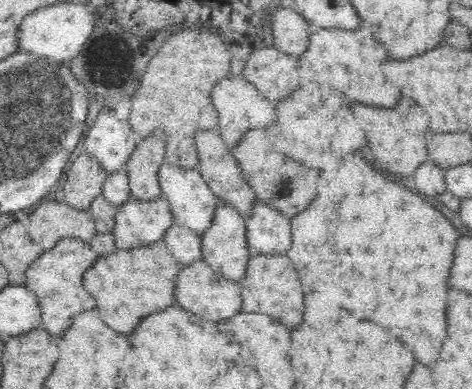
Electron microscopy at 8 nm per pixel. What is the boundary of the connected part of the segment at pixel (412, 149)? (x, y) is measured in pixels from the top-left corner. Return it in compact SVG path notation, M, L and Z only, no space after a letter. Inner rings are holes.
M403 98L392 109L382 109L382 107L374 107L374 105L362 105L362 103L350 103L350 109L354 111L358 123L362 125L362 129L366 133L368 147L370 147L374 159L384 169L401 174L404 179L409 181L414 175L414 170L428 159L424 137L429 124L426 112L410 98ZM404 119L406 119L406 127L404 127Z

